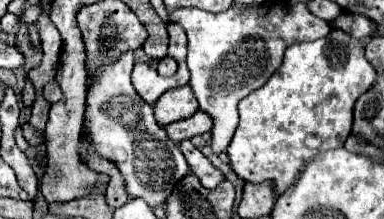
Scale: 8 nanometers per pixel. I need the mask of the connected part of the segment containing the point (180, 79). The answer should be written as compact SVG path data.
M135 63L133 67L133 87L139 93L143 101L153 105L159 95L163 95L169 89L183 87L189 83L189 69L185 63L181 63L179 71L171 77L161 77L151 65L147 63Z

